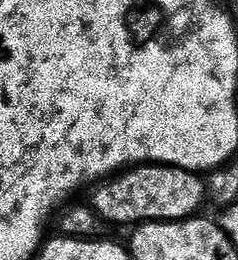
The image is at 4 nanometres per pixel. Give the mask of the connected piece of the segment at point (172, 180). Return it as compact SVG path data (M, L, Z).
M164 164L140 166L118 178L108 179L94 189L95 197L89 200L100 220L111 224L149 224L166 220L189 220L209 196L204 177L197 172L170 168Z

